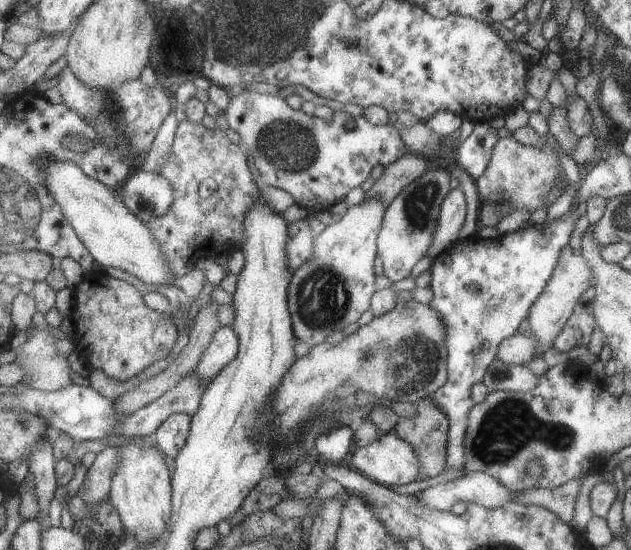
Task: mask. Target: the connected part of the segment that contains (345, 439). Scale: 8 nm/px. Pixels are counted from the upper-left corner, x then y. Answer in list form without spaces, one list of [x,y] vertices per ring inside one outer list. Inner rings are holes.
[[[332,427],[324,435],[318,435],[314,440],[318,458],[328,463],[341,463],[352,447],[353,435],[350,427]]]

